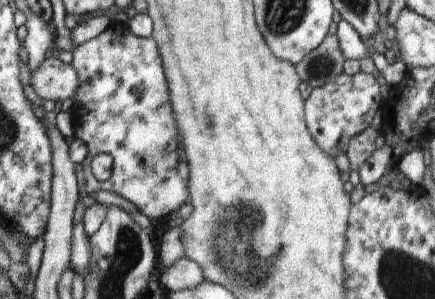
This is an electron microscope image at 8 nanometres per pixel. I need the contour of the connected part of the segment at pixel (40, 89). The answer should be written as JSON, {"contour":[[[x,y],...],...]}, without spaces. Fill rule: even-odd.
{"contour":[[[54,54],[32,72],[31,86],[44,101],[64,102],[73,99],[79,87],[79,75],[73,65],[64,63]]]}

